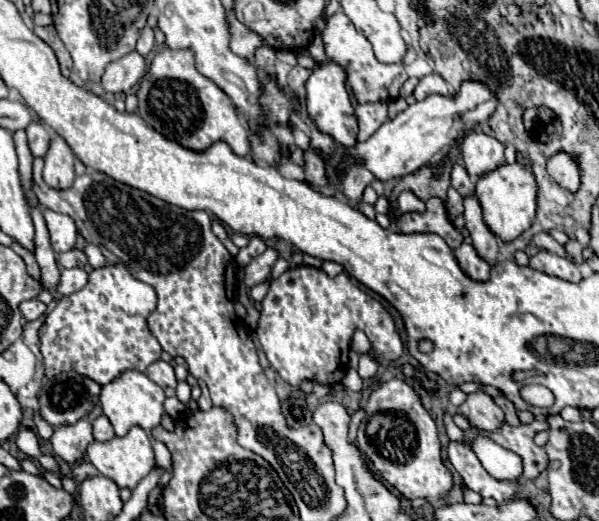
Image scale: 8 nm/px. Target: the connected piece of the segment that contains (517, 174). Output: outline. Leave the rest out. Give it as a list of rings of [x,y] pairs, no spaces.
[[[520,163],[502,165],[476,183],[476,199],[480,201],[484,223],[496,237],[500,237],[504,243],[514,241],[518,235],[522,235],[526,229],[530,229],[534,213],[536,213],[536,181],[530,171],[530,167],[522,167]]]

